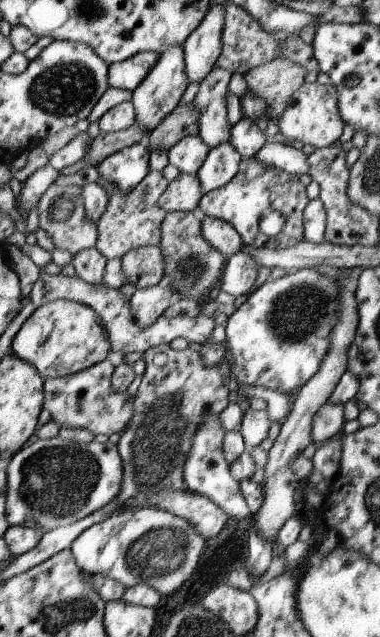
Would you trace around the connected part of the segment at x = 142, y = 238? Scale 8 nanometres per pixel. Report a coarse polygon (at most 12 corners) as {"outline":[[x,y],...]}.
{"outline":[[149,170],[128,193],[95,181],[107,203],[94,248],[106,259],[157,246],[167,185]]}

